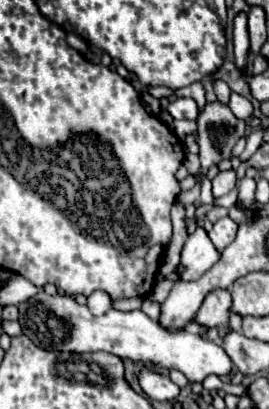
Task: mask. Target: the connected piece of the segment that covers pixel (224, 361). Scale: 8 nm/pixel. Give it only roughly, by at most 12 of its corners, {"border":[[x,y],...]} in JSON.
{"border":[[70,295],[18,305],[42,349],[112,353],[178,369],[228,375],[222,347],[166,331],[142,311],[96,317]]}

